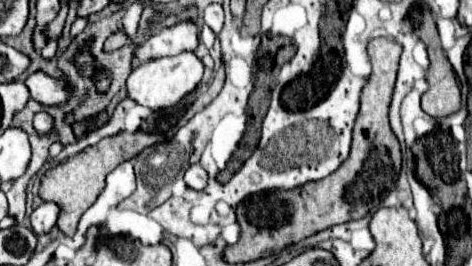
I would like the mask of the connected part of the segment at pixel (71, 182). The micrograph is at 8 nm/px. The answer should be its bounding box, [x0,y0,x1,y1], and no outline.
[39,131,163,235]

